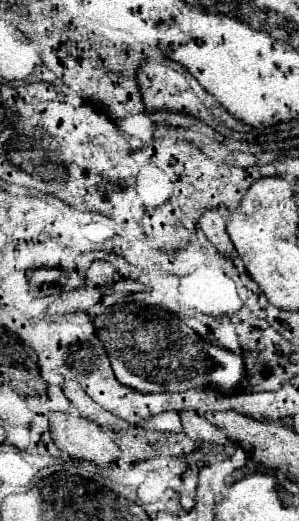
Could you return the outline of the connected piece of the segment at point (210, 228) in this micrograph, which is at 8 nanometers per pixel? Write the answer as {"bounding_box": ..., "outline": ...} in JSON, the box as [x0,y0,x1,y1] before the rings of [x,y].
{"bounding_box":[198,207,234,257],"outline":[[[230,207],[206,209],[206,211],[198,217],[198,227],[200,227],[200,231],[208,237],[208,241],[210,241],[220,253],[224,253],[224,255],[228,255],[228,257],[234,255],[234,245],[232,245],[232,241],[228,239],[224,225],[226,225],[228,217],[232,215],[232,211],[234,211],[234,209],[230,209]]]}

